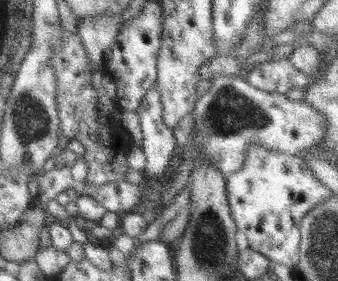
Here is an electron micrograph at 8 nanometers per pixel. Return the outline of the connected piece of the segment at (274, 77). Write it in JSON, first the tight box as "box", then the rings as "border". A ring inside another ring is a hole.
{"box":[245,58,314,94],"border":[[[287,58],[256,65],[245,80],[254,88],[278,94],[285,94],[290,89],[305,88],[314,82],[301,70],[294,68]]]}

